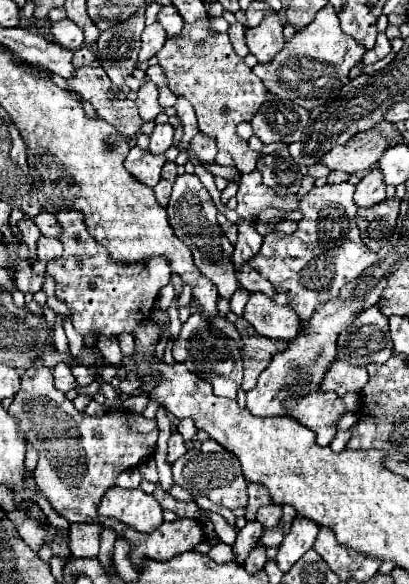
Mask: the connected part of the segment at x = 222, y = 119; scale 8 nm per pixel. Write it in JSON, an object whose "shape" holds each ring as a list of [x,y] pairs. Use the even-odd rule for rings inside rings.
{"shape":[[[208,18],[194,24],[184,24],[178,36],[166,40],[156,58],[168,78],[170,90],[192,102],[200,132],[214,138],[218,150],[232,154],[240,174],[252,172],[262,154],[248,148],[248,142],[236,134],[236,126],[240,122],[248,122],[258,112],[266,100],[266,88],[244,64],[244,58],[234,52],[228,34],[212,32]]]}

